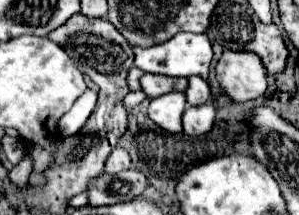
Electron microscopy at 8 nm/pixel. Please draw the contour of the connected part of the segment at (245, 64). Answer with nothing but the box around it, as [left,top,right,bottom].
[216,51,266,103]

